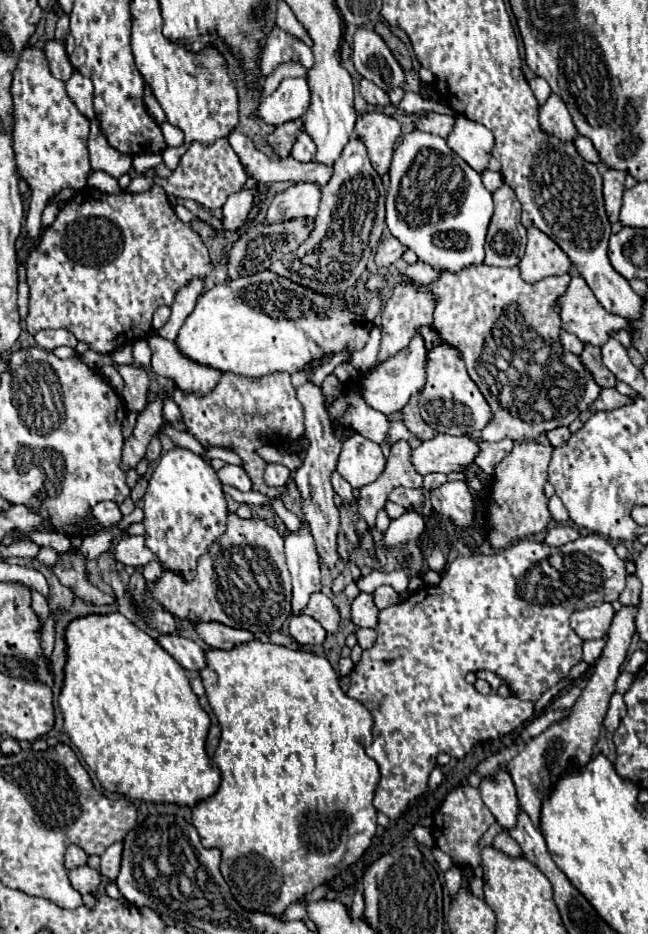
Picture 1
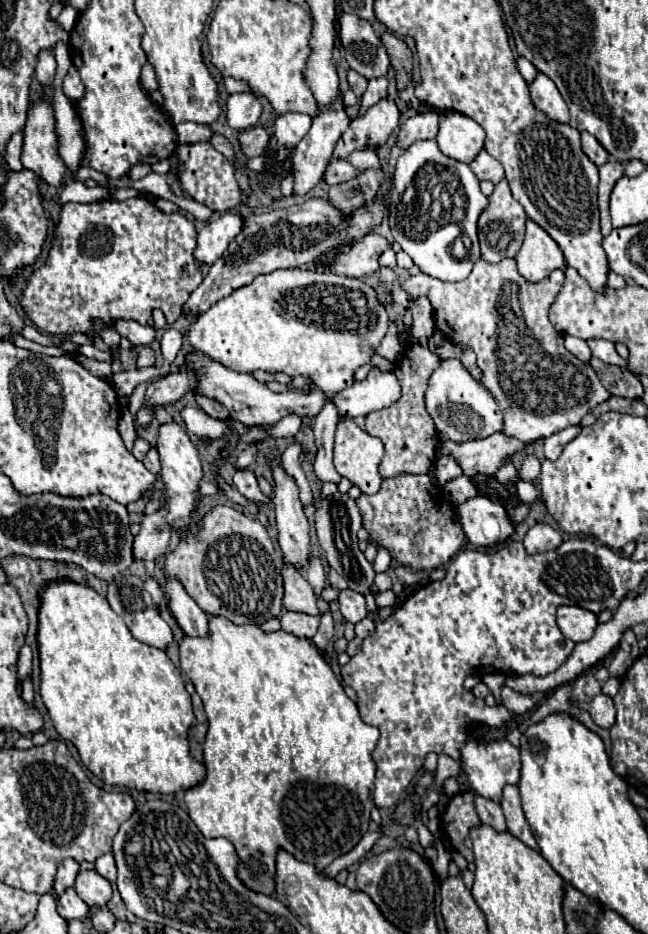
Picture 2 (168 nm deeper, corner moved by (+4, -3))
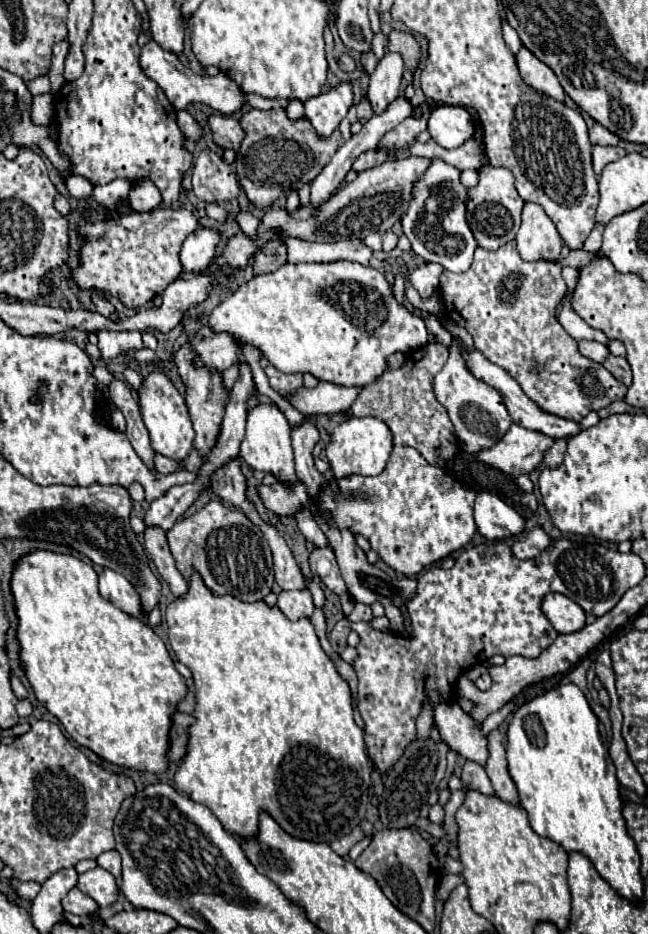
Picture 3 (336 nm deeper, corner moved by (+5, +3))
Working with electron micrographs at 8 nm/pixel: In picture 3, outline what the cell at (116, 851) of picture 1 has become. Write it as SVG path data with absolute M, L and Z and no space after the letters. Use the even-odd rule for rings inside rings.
M106 851L106 853L102 853L98 859L98 865L102 867L102 869L106 869L106 871L110 871L116 879L120 877L120 855L118 855L118 851Z

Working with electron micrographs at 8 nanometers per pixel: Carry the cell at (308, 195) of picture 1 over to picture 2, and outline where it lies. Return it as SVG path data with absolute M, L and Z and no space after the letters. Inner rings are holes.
M327 109L327 111L321 111L319 115L313 117L313 125L311 125L309 133L301 139L301 143L295 147L295 153L293 153L295 195L309 193L323 179L323 173L325 173L325 167L331 159L333 147L339 141L339 137L343 135L343 131L349 127L349 123L351 123L351 119L347 117L345 109Z

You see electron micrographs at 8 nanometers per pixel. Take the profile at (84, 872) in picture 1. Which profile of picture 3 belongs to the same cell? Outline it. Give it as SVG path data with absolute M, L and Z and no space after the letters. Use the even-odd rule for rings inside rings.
M102 867L90 869L80 875L78 889L86 895L90 895L100 907L108 907L118 897L118 885L116 879Z

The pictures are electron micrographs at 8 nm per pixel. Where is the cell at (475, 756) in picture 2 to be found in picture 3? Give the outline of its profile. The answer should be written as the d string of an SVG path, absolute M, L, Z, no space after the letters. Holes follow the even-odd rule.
M440 703L434 709L434 723L446 745L468 761L486 765L488 761L488 737L482 733L482 721L474 721L456 703Z

